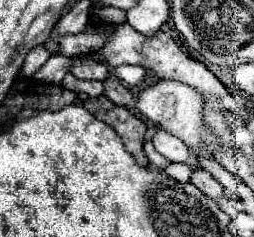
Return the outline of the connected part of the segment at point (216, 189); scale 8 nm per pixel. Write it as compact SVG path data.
M195 170L193 176L191 176L191 184L195 184L201 192L205 192L213 200L225 196L225 188L209 172L205 172L205 170Z

